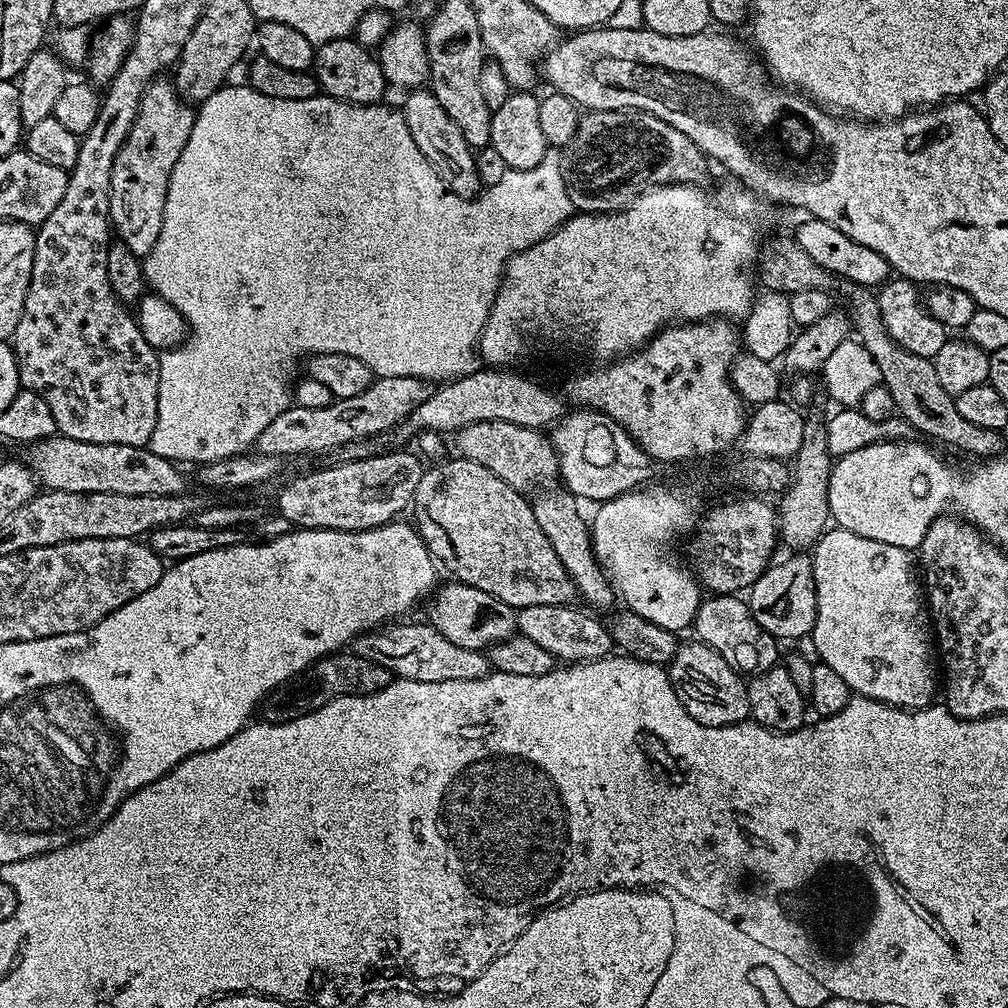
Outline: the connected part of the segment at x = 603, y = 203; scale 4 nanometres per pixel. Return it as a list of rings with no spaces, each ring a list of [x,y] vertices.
[[[622,110],[585,111],[580,118],[574,138],[565,144],[560,156],[560,169],[564,189],[573,209],[582,212],[619,212],[641,192],[659,188],[666,184],[696,184],[708,172],[709,161],[697,144],[690,142],[682,130],[674,130],[649,112]]]

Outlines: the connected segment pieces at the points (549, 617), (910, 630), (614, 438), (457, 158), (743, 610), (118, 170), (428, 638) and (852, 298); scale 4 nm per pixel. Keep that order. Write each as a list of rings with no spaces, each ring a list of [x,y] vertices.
[[[555,604],[554,606],[526,606],[516,614],[516,631],[531,638],[542,650],[550,650],[560,662],[601,660],[613,651],[611,631],[599,624],[597,617],[583,607]]]
[[[832,526],[824,532],[810,552],[812,558],[812,577],[816,587],[816,617],[812,627],[810,643],[816,647],[819,663],[830,666],[846,682],[846,686],[857,696],[865,696],[883,704],[892,704],[895,708],[927,708],[933,703],[938,688],[938,648],[934,643],[934,625],[930,619],[930,609],[922,591],[922,580],[918,575],[918,564],[913,553],[902,546],[890,546],[886,542],[878,542],[874,538],[862,538],[862,534],[854,534],[839,526]]]
[[[576,410],[576,413],[572,414],[569,413],[568,415],[565,415],[563,419],[561,419],[551,431],[550,439],[552,444],[555,446],[556,455],[559,458],[559,477],[561,478],[561,481],[564,480],[563,487],[570,492],[572,495],[574,495],[577,499],[583,500],[592,500],[594,501],[594,504],[601,504],[604,503],[605,500],[612,500],[616,496],[620,496],[624,492],[631,492],[634,489],[643,487],[644,485],[647,485],[646,483],[648,480],[658,476],[661,474],[662,470],[664,470],[663,463],[658,460],[652,459],[650,456],[646,455],[646,453],[640,448],[639,444],[636,444],[633,442],[633,439],[630,438],[628,431],[621,427],[619,424],[614,422],[612,418],[610,418],[608,415],[598,412],[595,410]]]
[[[412,90],[402,105],[404,121],[410,126],[410,138],[418,145],[420,155],[426,158],[430,166],[434,166],[436,179],[441,180],[454,194],[472,198],[481,191],[480,175],[476,169],[474,149],[462,138],[462,130],[454,123],[454,118],[446,114],[442,102],[434,98],[431,90]]]
[[[712,594],[701,599],[696,611],[694,632],[701,644],[718,650],[718,654],[722,654],[726,662],[730,662],[734,671],[748,678],[777,667],[782,656],[782,652],[776,649],[778,647],[776,637],[762,630],[758,622],[754,622],[754,614],[749,610],[747,603],[736,594],[731,596]]]
[[[160,78],[148,85],[138,106],[138,114],[130,126],[130,134],[126,142],[122,142],[110,174],[108,218],[111,231],[119,243],[134,250],[134,254],[141,258],[154,250],[154,242],[158,242],[158,234],[162,234],[170,174],[196,121],[193,105],[181,100],[175,83],[168,81],[167,84],[166,81]]]
[[[392,622],[387,626],[381,626],[373,631],[365,632],[362,636],[357,636],[354,641],[354,651],[370,662],[376,662],[379,666],[384,666],[386,670],[392,672],[393,677],[402,680],[413,680],[414,682],[462,682],[470,678],[482,678],[488,675],[490,665],[487,657],[477,649],[454,646],[454,642],[449,642],[447,638],[442,638],[438,630],[434,630],[431,624],[421,622],[421,624],[400,624],[404,622]]]
[[[848,284],[844,296],[848,299],[846,311],[851,319],[855,335],[864,345],[877,363],[881,383],[893,398],[895,409],[899,417],[911,424],[919,435],[960,436],[962,451],[972,454],[982,460],[992,459],[1003,455],[1006,442],[1001,431],[987,430],[982,426],[975,426],[959,414],[955,397],[946,393],[939,385],[938,374],[935,373],[931,360],[922,358],[918,354],[910,354],[886,330],[882,322],[882,312],[876,301],[877,293],[871,288],[862,288],[859,284]]]

